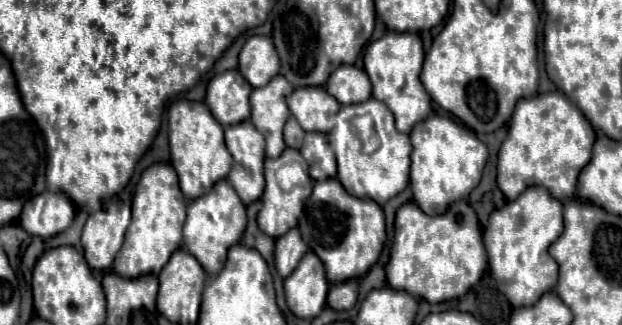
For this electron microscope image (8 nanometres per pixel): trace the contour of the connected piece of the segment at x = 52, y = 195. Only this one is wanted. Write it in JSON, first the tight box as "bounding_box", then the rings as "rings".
{"bounding_box":[20,192,74,238],"rings":[[[42,192],[30,198],[24,204],[20,226],[40,238],[52,238],[60,232],[64,232],[74,218],[74,206],[72,200],[68,204],[68,198],[62,192]]]}

